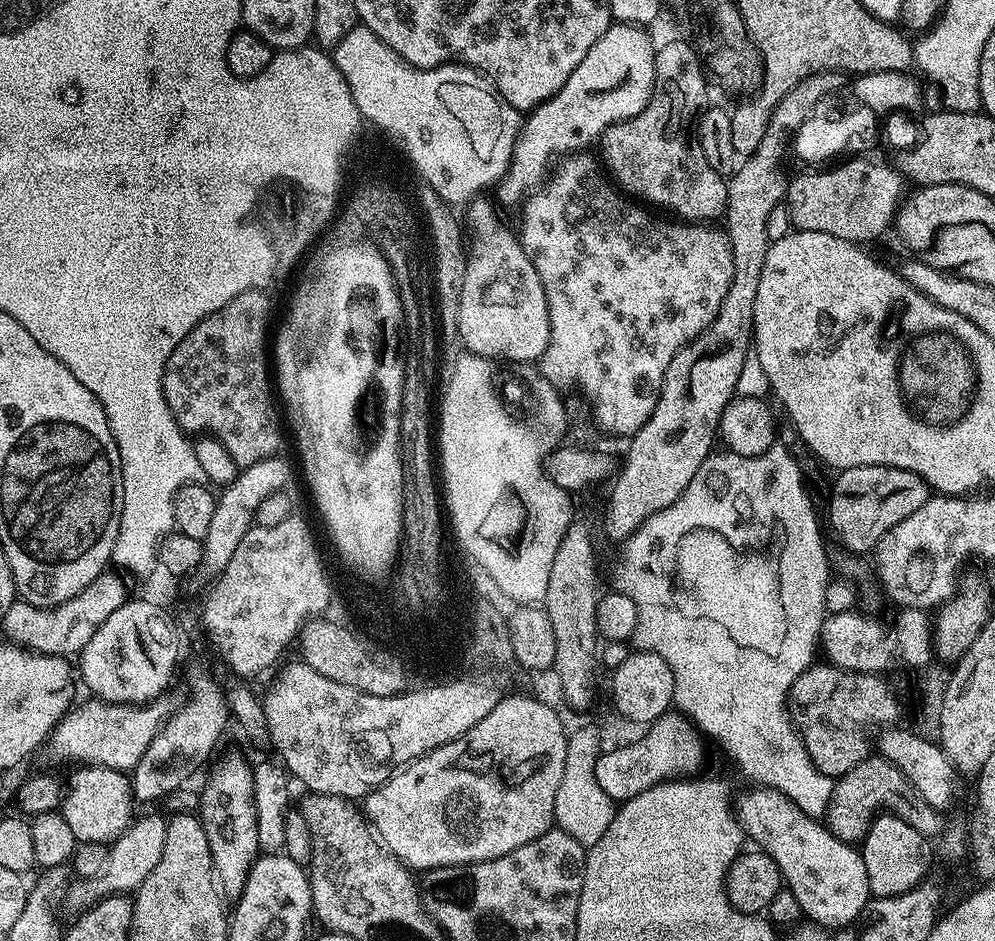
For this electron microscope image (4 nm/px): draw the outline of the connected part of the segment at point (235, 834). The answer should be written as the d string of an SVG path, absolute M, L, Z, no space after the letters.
M224 756L218 760L211 765L212 773L204 784L198 815L204 823L206 838L210 842L212 867L218 877L219 887L225 897L238 898L244 889L248 871L252 869L252 863L257 860L260 852L253 765L247 764L240 756Z

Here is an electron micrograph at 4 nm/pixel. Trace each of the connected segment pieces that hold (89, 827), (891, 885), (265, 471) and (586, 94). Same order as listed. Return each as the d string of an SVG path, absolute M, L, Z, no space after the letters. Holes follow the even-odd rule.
M84 766L72 776L72 789L69 792L67 789L63 797L62 811L77 842L85 840L111 845L133 823L132 804L132 781L125 773L115 772L112 768Z
M891 814L877 815L862 841L866 862L866 878L873 897L901 896L925 883L928 872L928 844L921 832L914 830L902 818ZM864 847L864 848L863 848Z
M281 458L254 462L254 466L240 470L237 477L219 493L214 518L210 518L210 530L203 538L203 567L208 567L212 574L219 574L226 570L226 562L238 550L238 542L253 527L258 502L262 498L270 498L270 494L281 491L288 480L288 464Z
M612 23L606 34L590 46L586 58L578 62L578 70L566 78L562 90L527 113L512 151L512 163L498 184L501 201L519 201L525 193L535 189L545 179L544 170L555 152L570 154L585 149L586 144L591 140L593 143L611 124L629 120L642 111L656 81L657 49L644 32L647 31L638 24Z

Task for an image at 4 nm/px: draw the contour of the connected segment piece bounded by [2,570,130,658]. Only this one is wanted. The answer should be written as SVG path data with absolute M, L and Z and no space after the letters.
M105 570L98 574L98 578L94 578L94 582L90 582L90 586L86 586L86 590L52 608L43 608L17 598L10 610L6 610L6 618L2 622L2 628L8 635L5 637L35 652L65 658L75 657L84 649L86 642L94 638L98 626L102 626L102 622L106 622L106 618L110 618L110 614L114 614L114 610L118 610L118 606L129 599L128 588L118 573L120 572L116 570Z

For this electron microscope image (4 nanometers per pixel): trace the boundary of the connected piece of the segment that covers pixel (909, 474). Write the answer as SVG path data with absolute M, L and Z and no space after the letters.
M854 466L843 469L837 476L840 477L833 482L832 497L828 500L828 520L852 554L871 553L886 530L914 514L930 495L927 482L909 468Z

